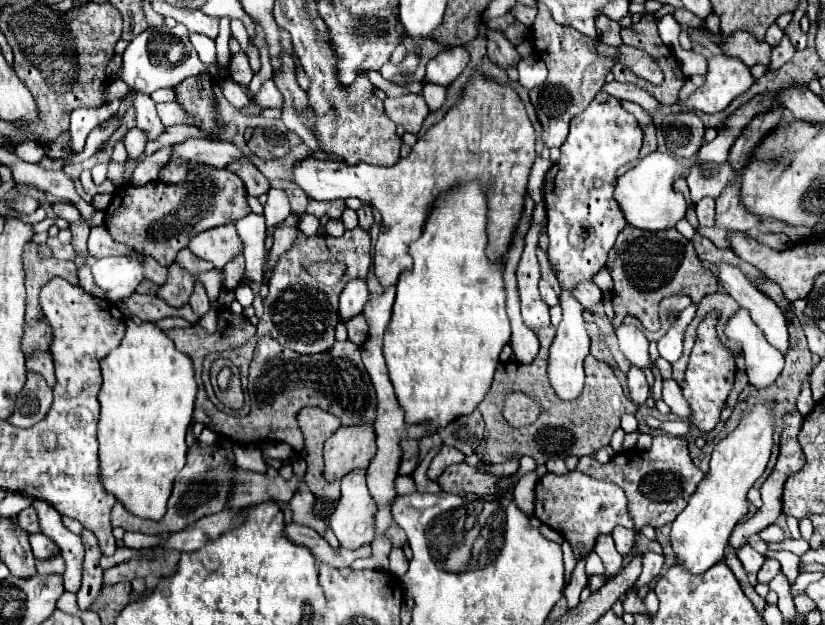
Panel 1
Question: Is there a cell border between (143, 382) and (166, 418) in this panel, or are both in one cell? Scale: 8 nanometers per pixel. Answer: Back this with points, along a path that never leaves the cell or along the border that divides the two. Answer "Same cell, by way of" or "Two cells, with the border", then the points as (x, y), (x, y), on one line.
Same cell, by way of (156, 402)

